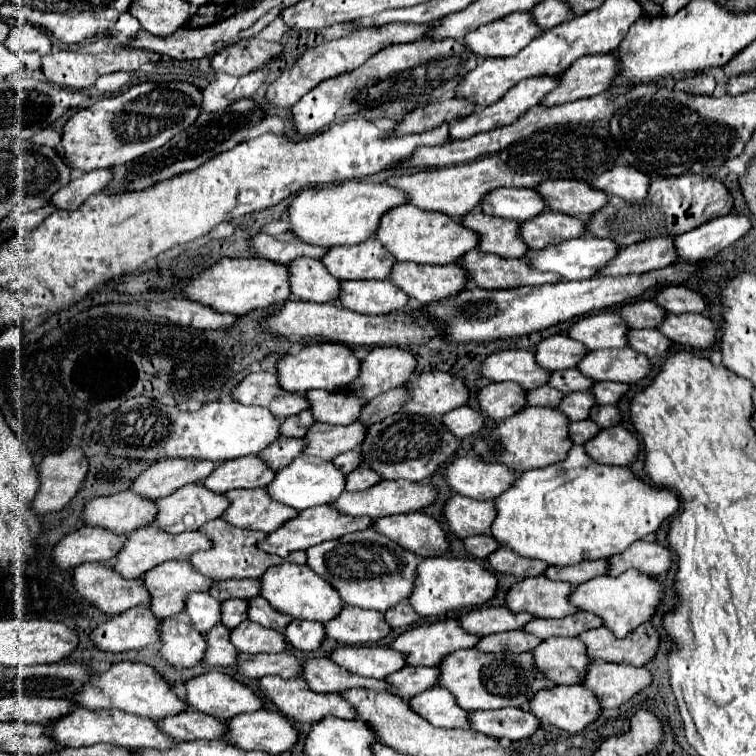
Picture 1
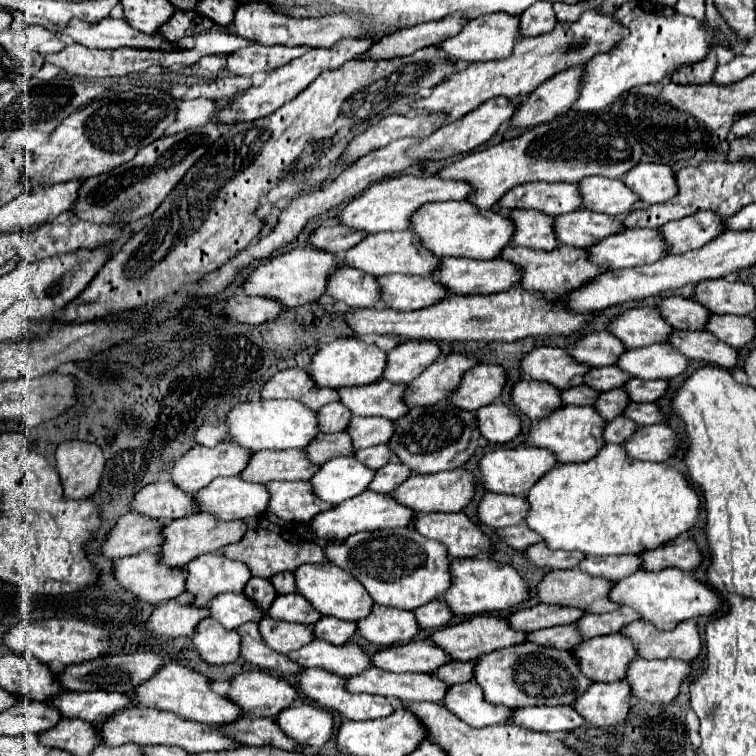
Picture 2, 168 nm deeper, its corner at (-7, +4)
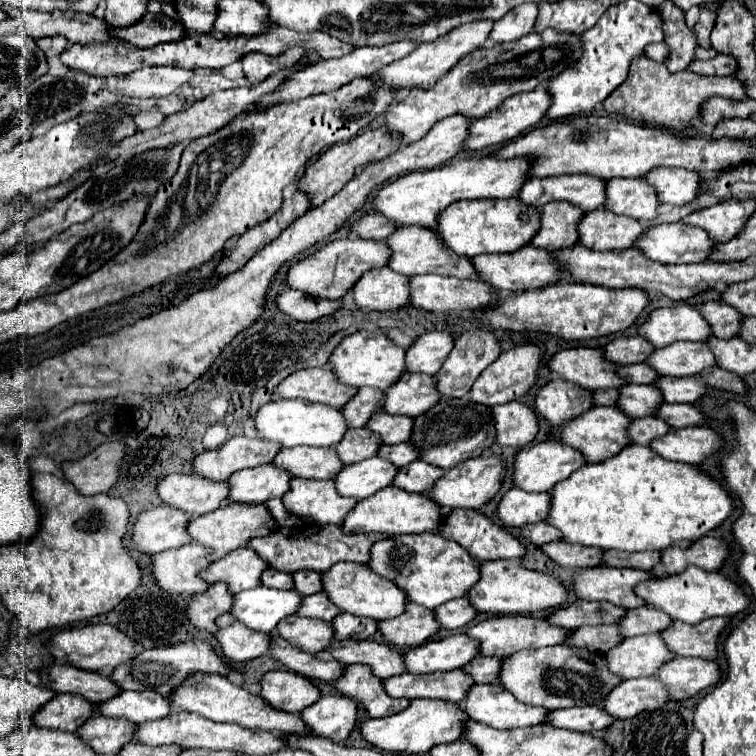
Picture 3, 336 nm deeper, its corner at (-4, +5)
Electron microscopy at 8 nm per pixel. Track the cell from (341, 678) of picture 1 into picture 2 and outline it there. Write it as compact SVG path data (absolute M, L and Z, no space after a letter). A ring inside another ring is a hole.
M370 667L362 675L348 677L348 691L350 693L372 693L382 695L388 699L400 701L430 701L442 703L444 693L450 687L434 675L422 673L388 673L378 667Z

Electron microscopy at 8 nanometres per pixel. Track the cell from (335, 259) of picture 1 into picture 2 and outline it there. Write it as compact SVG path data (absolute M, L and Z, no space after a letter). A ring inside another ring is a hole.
M412 229L406 231L384 231L368 235L364 241L360 241L356 247L346 251L344 261L348 267L356 267L370 275L388 275L388 273L408 273L408 275L430 275L436 265L440 265L440 257L436 257L432 251L424 249L420 237Z

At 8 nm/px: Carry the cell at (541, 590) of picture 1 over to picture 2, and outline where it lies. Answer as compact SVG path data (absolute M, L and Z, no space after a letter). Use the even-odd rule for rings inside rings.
M580 569L550 571L538 585L538 597L546 605L578 607L586 613L608 613L618 609L614 601L608 601L614 581L604 577L592 577Z

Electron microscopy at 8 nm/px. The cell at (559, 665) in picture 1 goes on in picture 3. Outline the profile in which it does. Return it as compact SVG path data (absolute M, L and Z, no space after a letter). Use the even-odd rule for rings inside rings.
M657 634L623 638L615 648L603 654L607 668L619 678L655 676L657 668L675 658Z

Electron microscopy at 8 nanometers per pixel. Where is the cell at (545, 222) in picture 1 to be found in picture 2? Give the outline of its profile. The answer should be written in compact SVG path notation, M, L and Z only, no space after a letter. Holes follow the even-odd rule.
M578 209L572 213L564 213L556 217L554 223L558 241L562 245L570 245L570 241L580 241L578 247L592 245L592 241L600 241L600 237L610 237L612 233L624 231L624 223L588 209Z

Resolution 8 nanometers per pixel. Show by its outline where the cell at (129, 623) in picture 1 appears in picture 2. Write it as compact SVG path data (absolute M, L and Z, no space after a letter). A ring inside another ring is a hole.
M182 593L154 609L146 623L146 631L164 637L190 637L198 621L208 617L208 609L192 609L190 593Z

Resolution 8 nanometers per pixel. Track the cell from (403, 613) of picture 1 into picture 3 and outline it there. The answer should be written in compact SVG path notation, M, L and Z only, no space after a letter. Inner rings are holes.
M465 596L437 606L433 610L433 614L435 614L435 620L439 622L439 626L447 628L447 630L463 628L465 624L469 624L477 616L477 612L473 610L473 606L469 604L469 600Z

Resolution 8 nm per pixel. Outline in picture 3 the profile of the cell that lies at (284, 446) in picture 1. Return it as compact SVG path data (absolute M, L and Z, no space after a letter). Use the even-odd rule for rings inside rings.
M349 428L339 444L335 444L335 452L343 464L365 460L377 454L381 440L367 432L367 428Z

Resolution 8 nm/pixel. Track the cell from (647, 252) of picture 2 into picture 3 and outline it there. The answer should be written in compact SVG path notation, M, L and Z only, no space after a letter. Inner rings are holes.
M679 222L653 226L633 242L633 248L643 252L645 258L661 264L703 262L713 246L715 242L711 242L701 228L689 228Z

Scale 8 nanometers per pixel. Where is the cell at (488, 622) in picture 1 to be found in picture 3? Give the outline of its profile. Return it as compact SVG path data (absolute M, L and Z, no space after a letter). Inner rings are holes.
M577 600L565 608L557 608L553 614L547 616L549 624L573 630L581 626L595 626L595 624L613 624L625 614L625 608L617 608L609 602L585 602Z

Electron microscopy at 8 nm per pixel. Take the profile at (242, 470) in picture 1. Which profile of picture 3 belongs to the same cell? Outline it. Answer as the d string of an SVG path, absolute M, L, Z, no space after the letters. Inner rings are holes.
M281 448L273 466L289 472L293 478L331 480L341 468L333 448Z

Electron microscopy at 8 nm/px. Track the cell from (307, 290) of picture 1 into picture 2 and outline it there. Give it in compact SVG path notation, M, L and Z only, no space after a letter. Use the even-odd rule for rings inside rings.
M338 267L330 273L328 293L352 309L358 309L358 305L376 305L382 299L376 277L354 267Z

